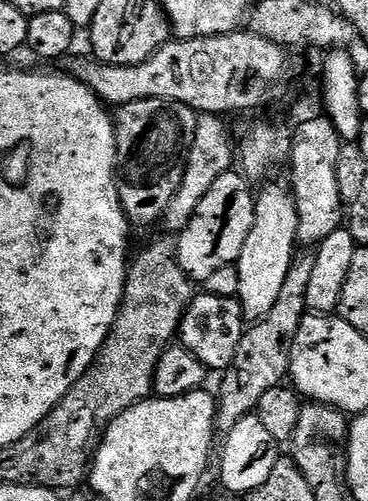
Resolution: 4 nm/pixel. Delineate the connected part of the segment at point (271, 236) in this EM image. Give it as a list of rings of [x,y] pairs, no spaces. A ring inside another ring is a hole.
[[[286,182],[269,184],[265,185],[267,188],[263,192],[257,193],[252,230],[248,234],[248,242],[244,242],[244,250],[240,250],[236,265],[240,274],[236,299],[242,305],[243,317],[250,322],[263,320],[276,306],[276,298],[280,298],[280,290],[284,287],[284,278],[288,278],[298,244],[298,215],[292,188]]]

